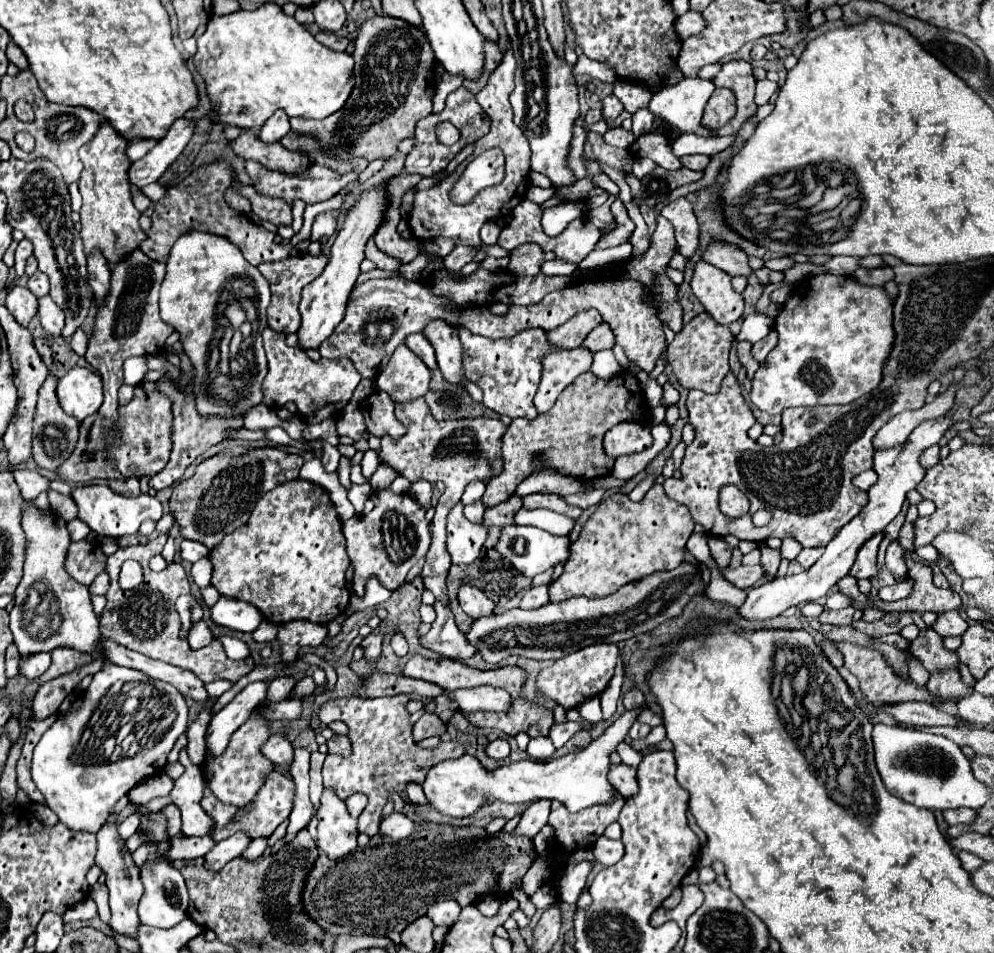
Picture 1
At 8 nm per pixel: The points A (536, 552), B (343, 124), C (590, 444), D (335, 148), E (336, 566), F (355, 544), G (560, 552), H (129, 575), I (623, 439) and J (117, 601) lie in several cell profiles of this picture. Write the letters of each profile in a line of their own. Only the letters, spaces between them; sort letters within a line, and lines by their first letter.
A G
B D
C
E
F
H
I
J

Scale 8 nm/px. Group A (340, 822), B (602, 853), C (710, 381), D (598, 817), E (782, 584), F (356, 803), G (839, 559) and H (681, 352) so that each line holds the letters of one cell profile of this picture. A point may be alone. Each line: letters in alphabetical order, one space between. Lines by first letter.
A
B
C H
D
E G
F

